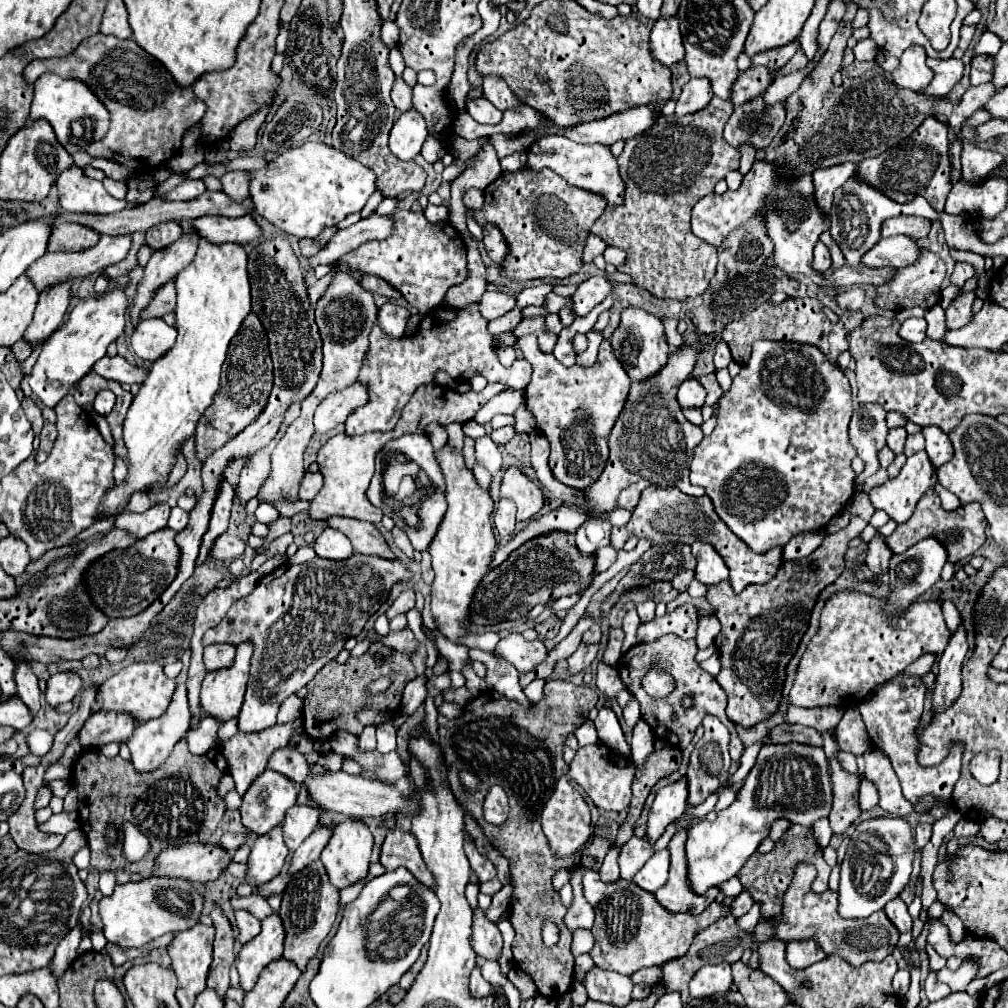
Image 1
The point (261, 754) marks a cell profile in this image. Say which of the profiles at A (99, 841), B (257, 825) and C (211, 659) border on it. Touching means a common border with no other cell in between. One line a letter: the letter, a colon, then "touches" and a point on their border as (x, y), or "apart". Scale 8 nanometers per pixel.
A: touches (225, 757)
B: touches (253, 782)
C: apart

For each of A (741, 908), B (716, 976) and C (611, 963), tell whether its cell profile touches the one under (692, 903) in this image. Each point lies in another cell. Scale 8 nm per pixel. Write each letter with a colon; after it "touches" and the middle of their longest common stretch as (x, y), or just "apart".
A: apart
B: apart
C: touches (679, 911)

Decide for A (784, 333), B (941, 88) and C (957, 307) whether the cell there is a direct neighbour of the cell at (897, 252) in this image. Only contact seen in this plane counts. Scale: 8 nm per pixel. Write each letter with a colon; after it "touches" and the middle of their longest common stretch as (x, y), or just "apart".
A: apart
B: apart
C: apart

